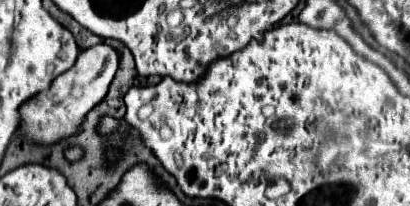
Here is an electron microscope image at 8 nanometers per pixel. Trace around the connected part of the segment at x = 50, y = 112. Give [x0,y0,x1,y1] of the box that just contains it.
[21,43,119,143]

